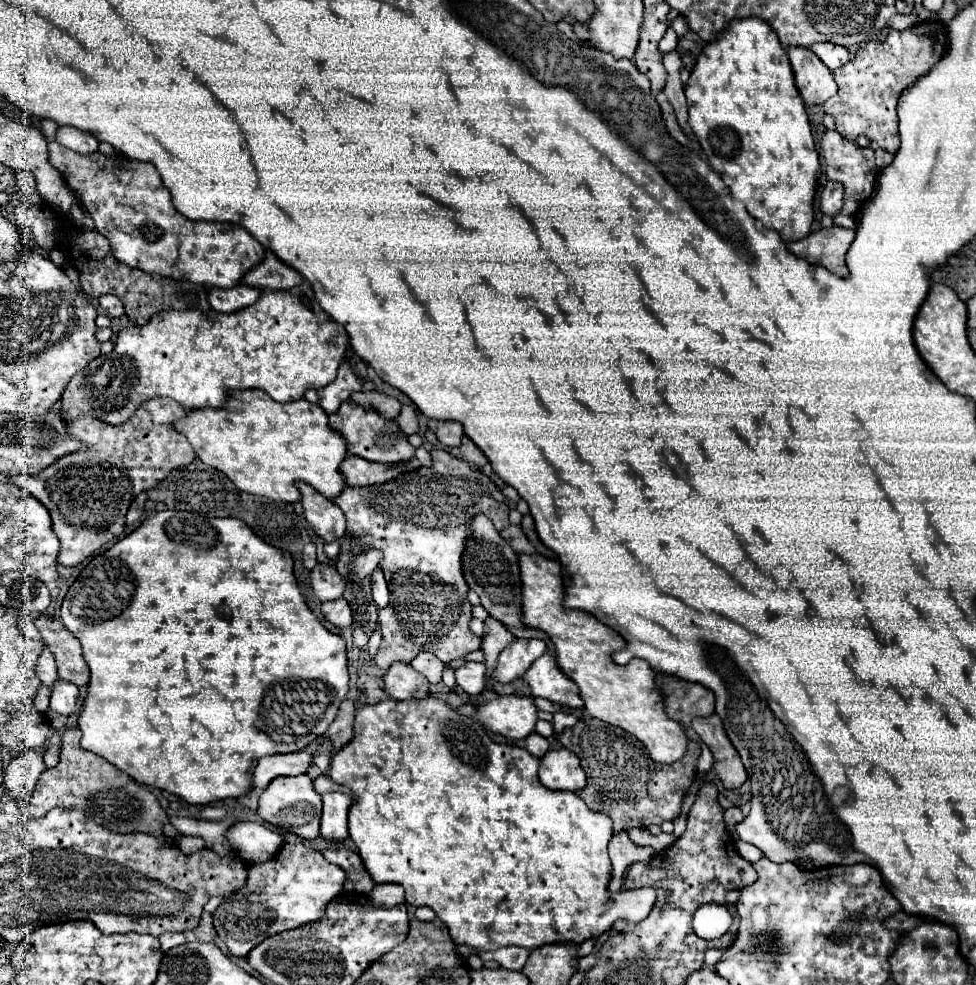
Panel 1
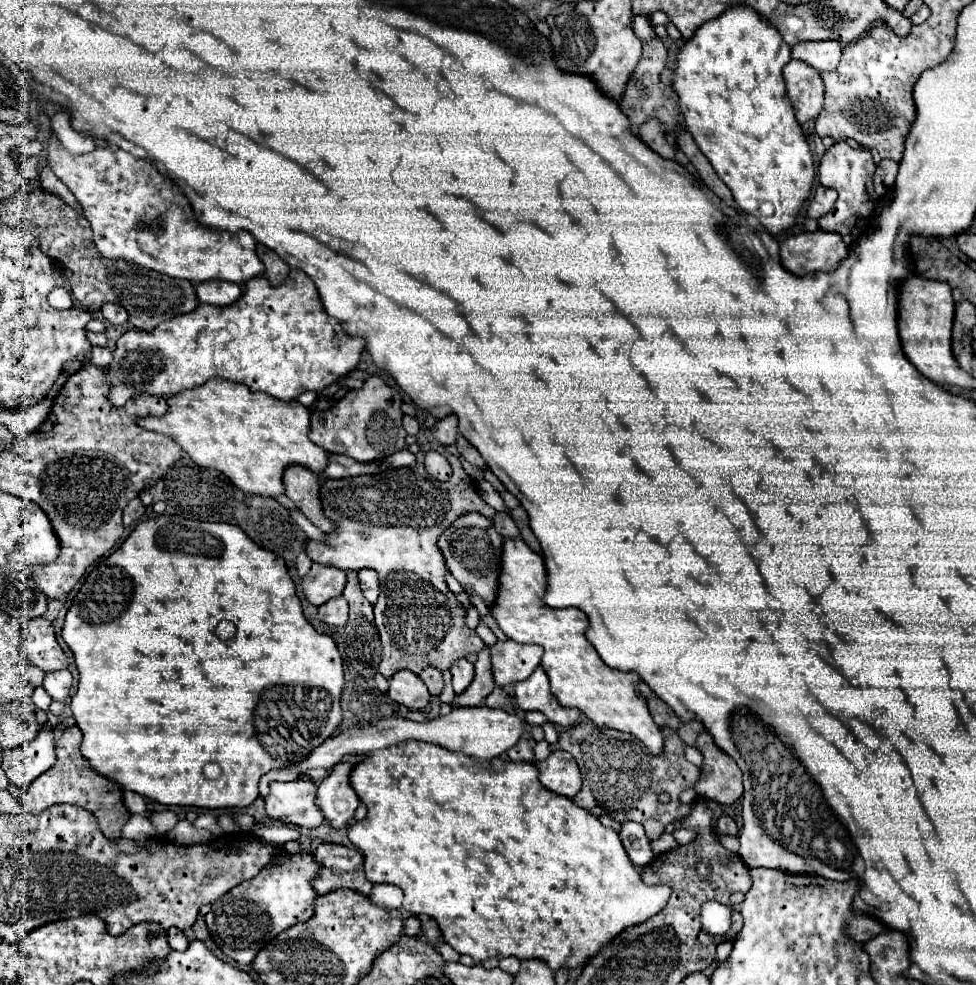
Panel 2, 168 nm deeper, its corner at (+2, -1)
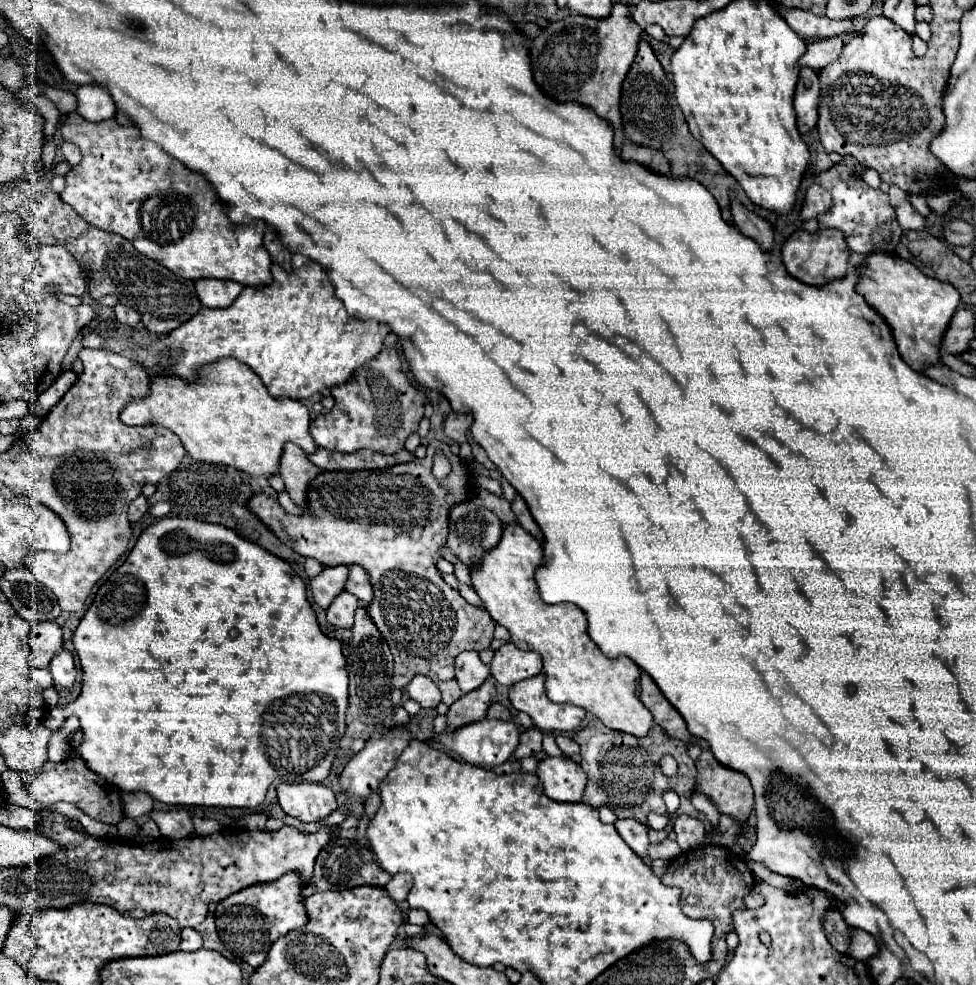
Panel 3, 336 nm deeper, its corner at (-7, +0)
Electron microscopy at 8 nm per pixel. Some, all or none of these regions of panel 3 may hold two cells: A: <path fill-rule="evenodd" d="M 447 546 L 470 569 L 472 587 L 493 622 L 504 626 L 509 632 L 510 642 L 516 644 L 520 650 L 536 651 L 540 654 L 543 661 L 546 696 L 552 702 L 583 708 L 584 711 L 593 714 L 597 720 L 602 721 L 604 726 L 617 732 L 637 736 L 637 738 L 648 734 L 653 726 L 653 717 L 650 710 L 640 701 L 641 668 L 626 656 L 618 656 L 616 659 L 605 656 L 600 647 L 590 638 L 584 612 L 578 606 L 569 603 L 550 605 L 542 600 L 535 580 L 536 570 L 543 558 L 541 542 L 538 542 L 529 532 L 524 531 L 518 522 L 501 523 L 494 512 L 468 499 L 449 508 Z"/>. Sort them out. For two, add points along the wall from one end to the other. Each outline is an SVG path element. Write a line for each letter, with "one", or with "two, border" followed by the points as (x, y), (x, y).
A: two, border (503, 523), (499, 540), (493, 547), (483, 551), (473, 561), (470, 569)

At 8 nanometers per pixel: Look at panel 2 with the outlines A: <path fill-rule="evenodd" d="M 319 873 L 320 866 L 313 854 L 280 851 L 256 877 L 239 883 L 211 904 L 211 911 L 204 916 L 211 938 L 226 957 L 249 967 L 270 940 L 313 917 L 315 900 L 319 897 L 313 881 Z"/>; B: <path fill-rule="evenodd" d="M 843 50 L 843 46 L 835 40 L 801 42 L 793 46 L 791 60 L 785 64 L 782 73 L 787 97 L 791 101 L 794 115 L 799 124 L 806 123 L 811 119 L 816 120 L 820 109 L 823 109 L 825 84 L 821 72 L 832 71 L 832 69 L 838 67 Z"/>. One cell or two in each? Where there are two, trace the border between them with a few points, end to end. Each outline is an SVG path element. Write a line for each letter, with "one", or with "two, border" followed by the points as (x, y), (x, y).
A: one
B: two, border (791, 58), (803, 60), (820, 72)

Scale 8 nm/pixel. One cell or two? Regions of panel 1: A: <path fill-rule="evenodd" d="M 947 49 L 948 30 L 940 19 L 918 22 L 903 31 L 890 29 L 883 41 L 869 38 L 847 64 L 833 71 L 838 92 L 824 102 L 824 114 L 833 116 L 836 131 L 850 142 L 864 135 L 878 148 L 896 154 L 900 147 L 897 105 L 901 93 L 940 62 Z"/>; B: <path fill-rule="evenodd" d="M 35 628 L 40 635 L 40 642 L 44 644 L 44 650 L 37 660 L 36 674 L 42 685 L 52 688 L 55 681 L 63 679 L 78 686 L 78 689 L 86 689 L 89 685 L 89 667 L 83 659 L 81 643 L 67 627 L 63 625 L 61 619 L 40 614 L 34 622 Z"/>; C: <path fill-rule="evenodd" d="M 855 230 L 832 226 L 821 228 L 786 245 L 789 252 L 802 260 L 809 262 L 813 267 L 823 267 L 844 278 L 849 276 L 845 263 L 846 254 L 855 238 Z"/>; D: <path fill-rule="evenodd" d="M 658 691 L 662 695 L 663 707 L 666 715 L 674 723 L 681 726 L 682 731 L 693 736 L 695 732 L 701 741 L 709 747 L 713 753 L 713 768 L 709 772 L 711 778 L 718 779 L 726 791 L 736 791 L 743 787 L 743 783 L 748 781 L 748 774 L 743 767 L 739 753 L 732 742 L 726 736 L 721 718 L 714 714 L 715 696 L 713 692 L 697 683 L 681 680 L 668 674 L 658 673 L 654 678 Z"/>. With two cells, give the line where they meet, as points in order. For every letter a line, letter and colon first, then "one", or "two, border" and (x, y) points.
A: one
B: two, border (44, 647), (52, 655), (59, 679)
C: one
D: two, border (713, 713), (697, 716), (690, 723), (690, 727), (694, 731)

